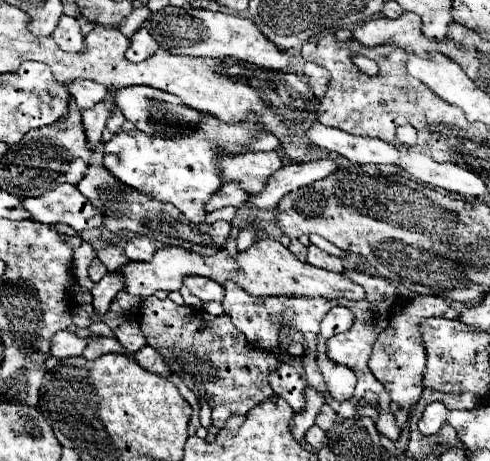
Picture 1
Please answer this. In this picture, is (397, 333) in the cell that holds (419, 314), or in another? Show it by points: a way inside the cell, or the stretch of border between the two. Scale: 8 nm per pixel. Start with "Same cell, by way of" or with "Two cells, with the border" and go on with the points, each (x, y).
Same cell, by way of (401, 323)

